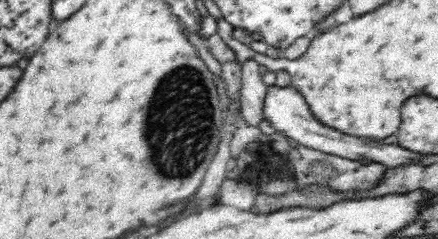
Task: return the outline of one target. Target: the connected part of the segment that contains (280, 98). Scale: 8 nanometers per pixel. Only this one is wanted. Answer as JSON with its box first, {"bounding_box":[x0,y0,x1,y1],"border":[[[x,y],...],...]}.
{"bounding_box":[261,85,422,167],"border":[[[276,85],[267,86],[266,96],[262,105],[261,120],[267,122],[274,132],[282,134],[284,138],[295,140],[298,144],[328,155],[338,156],[342,159],[354,161],[369,161],[369,163],[382,163],[387,167],[396,167],[402,164],[414,163],[422,158],[410,150],[405,150],[400,145],[386,145],[376,141],[350,136],[333,128],[326,128],[319,120],[313,118],[306,100],[293,87],[279,88]]]}

